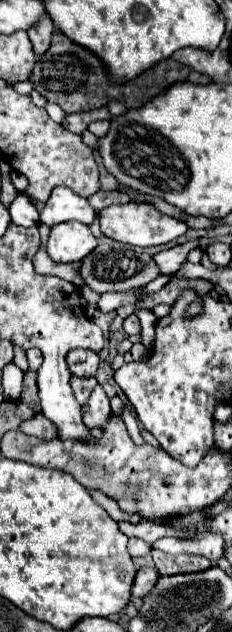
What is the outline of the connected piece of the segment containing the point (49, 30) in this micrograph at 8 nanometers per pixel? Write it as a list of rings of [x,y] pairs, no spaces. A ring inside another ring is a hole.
[[[49,19],[49,21],[41,21],[39,25],[35,25],[35,29],[29,29],[29,31],[27,31],[27,33],[29,33],[29,39],[31,39],[31,43],[33,43],[33,53],[35,53],[35,57],[41,57],[41,55],[47,53],[49,45],[51,45],[53,29],[55,29],[55,25],[53,25],[53,21]]]

